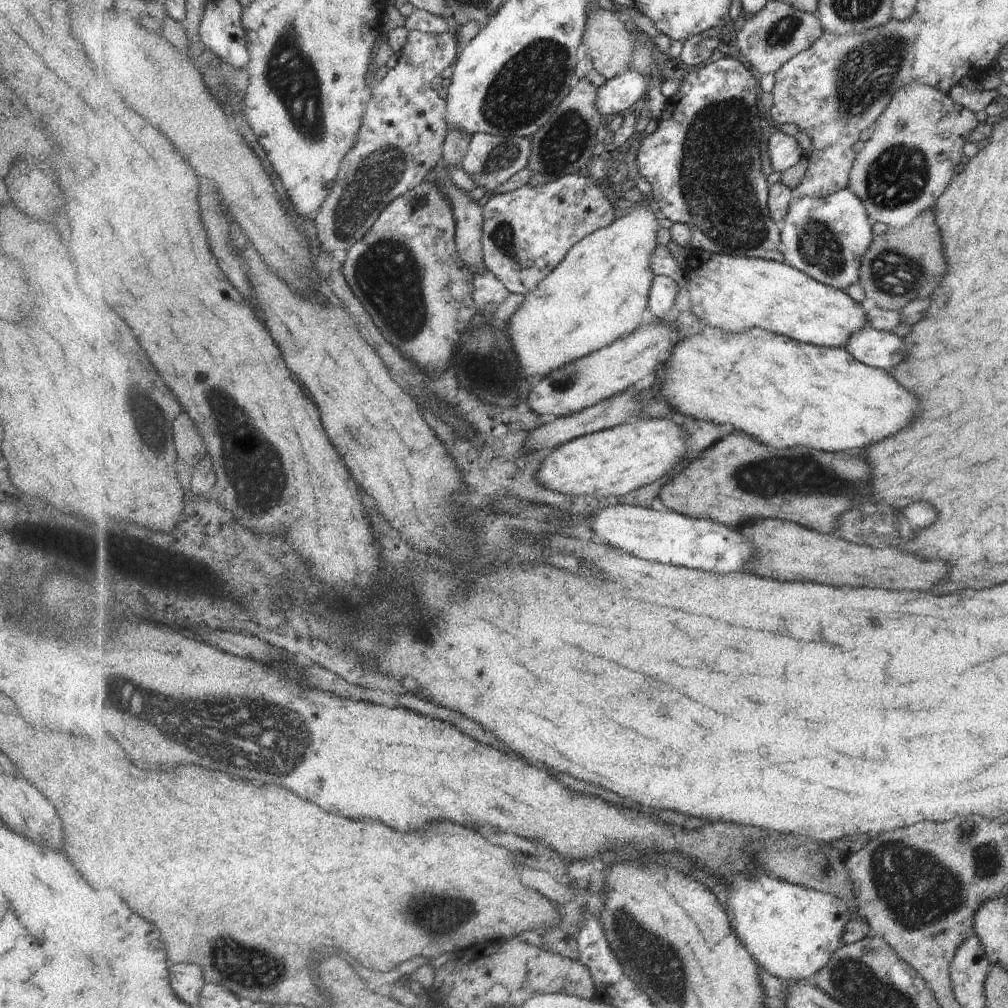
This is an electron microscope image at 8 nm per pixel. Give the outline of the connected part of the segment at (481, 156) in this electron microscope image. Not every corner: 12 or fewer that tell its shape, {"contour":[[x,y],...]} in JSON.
{"contour":[[472,136],[461,167],[495,194],[527,168],[532,138]]}

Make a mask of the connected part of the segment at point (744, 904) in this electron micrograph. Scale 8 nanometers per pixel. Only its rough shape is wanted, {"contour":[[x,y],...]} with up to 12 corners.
{"contour":[[740,873],[734,931],[770,975],[813,980],[854,917],[839,895]]}

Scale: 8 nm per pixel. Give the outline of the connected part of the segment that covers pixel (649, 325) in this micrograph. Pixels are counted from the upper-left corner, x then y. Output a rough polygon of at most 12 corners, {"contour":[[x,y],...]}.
{"contour":[[670,326],[634,333],[549,373],[524,401],[563,418],[624,393],[665,362]]}

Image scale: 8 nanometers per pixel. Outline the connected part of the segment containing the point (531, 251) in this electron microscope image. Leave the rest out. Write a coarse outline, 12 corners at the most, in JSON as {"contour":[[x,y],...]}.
{"contour":[[582,173],[495,194],[486,268],[526,297],[586,236],[611,226]]}

